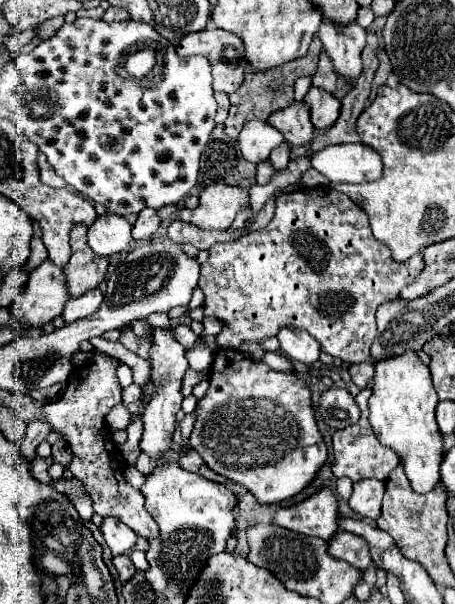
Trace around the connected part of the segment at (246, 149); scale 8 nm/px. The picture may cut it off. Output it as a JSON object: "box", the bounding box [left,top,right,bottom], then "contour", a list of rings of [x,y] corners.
{"box":[238,122,284,164],"contour":[[[246,122],[244,130],[238,136],[238,146],[244,154],[244,158],[252,164],[264,162],[268,158],[268,154],[280,146],[284,142],[284,138],[280,136],[280,132],[276,132],[270,124],[266,122]]]}

